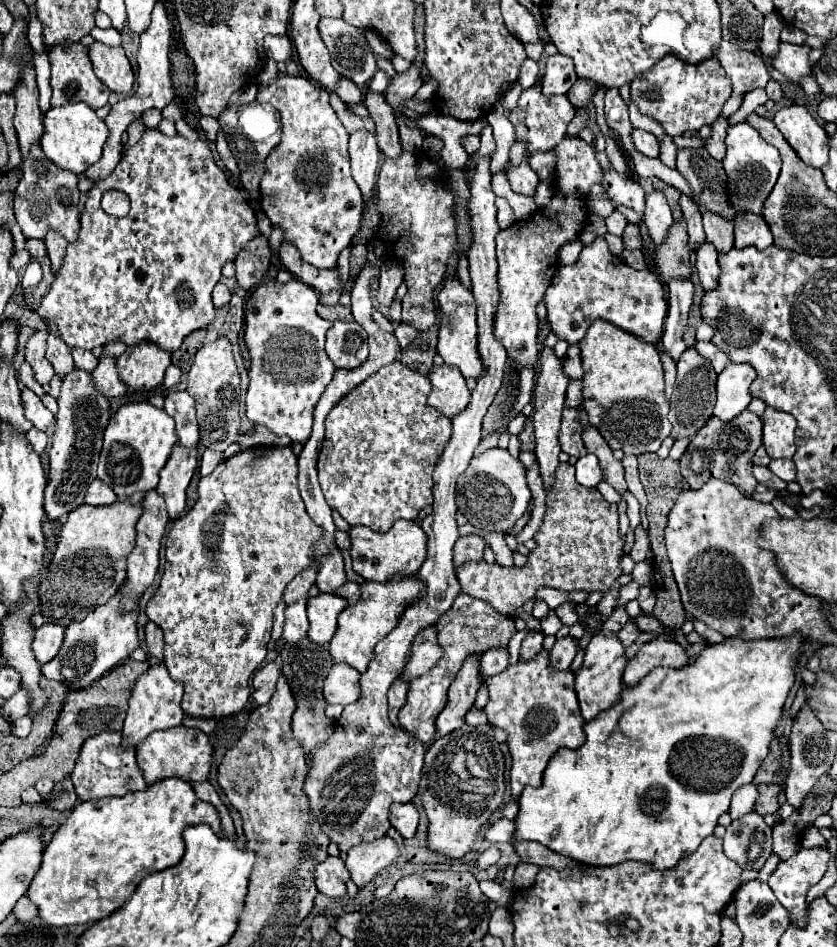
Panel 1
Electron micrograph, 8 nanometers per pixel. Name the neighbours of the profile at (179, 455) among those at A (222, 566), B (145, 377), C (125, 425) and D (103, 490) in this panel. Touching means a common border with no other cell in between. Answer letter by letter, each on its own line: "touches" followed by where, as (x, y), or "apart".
A: touches (178, 516)
B: apart
C: touches (164, 464)
D: apart

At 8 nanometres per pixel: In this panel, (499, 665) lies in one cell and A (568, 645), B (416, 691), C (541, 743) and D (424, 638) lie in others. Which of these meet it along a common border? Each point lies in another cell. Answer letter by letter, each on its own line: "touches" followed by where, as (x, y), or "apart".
A: apart
B: touches (493, 648)
C: touches (496, 674)
D: apart

